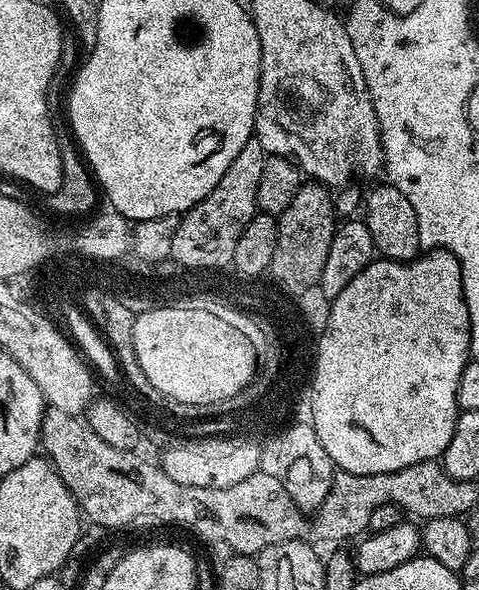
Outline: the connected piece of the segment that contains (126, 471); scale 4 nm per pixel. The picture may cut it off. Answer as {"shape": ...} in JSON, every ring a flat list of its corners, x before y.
{"shape":[[51,408,45,409,41,421,40,446,68,491,74,496,81,515,87,521,89,518,96,526,105,526,108,530,148,530,151,526,181,526,184,530,193,530,198,537,205,538,208,542,225,542,229,551,253,556,259,555,268,546,301,537,300,529,304,526,306,514,296,506,283,481,277,476,257,472,238,484,230,484,230,488,194,488,178,484,170,480,170,476,166,476,166,472,157,463,155,466,154,463,147,462,142,453,110,447,89,428,83,417]]}

